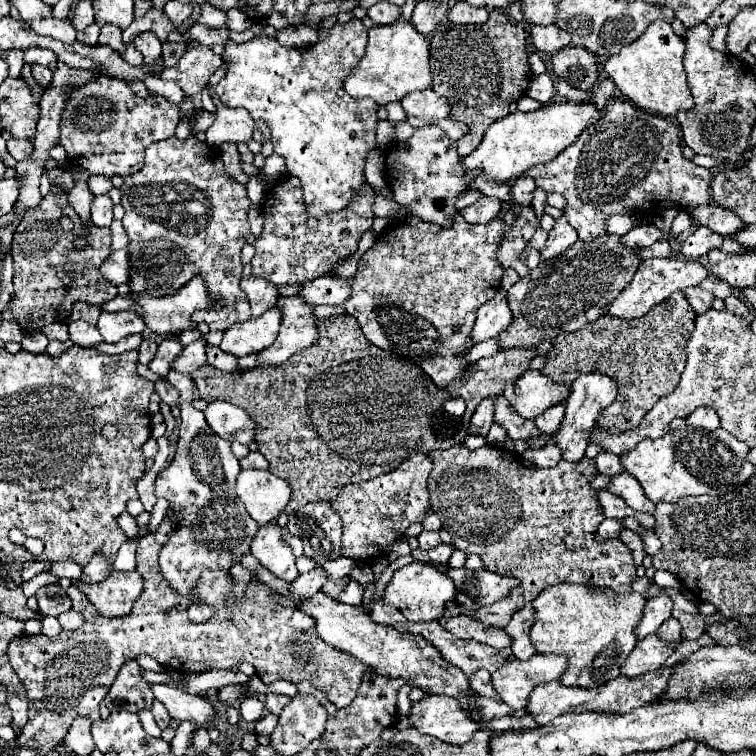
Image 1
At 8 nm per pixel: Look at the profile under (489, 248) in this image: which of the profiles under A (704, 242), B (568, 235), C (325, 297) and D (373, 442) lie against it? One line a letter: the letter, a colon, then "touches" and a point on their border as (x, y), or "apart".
A: apart
B: apart
C: touches (350, 293)
D: touches (403, 358)

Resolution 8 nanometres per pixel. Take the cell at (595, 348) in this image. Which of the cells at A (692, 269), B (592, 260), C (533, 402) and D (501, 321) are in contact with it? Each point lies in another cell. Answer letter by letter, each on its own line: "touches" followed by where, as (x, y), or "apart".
A: touches (646, 312)
B: touches (579, 329)
C: touches (553, 379)
D: apart

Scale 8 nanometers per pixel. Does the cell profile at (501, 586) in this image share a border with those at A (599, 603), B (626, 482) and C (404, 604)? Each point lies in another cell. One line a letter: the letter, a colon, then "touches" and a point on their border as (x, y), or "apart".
A: apart
B: apart
C: touches (454, 585)

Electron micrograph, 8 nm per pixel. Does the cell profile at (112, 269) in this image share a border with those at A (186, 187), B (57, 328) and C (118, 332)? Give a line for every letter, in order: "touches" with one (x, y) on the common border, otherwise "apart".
A: touches (130, 266)
B: apart
C: apart

